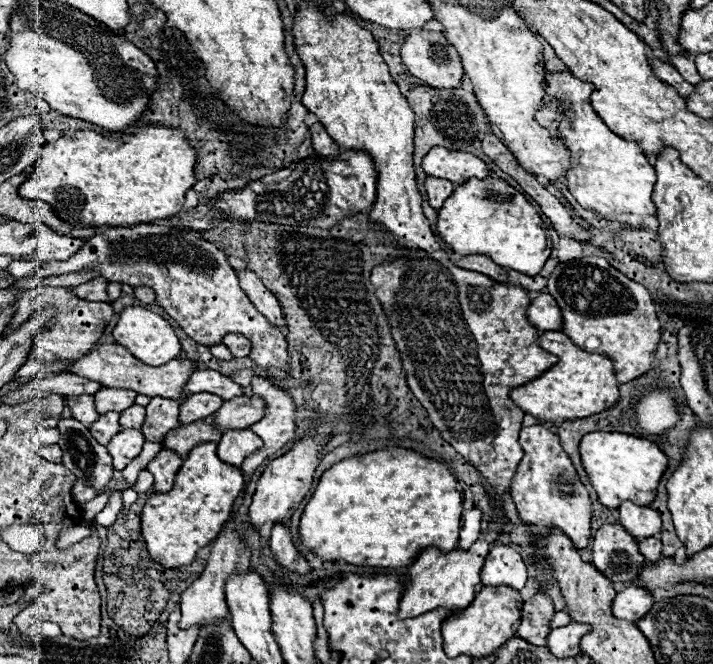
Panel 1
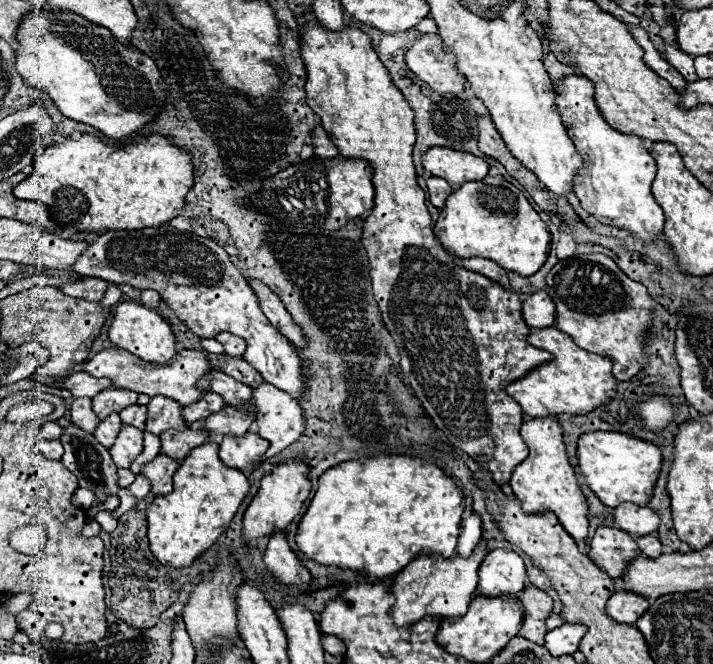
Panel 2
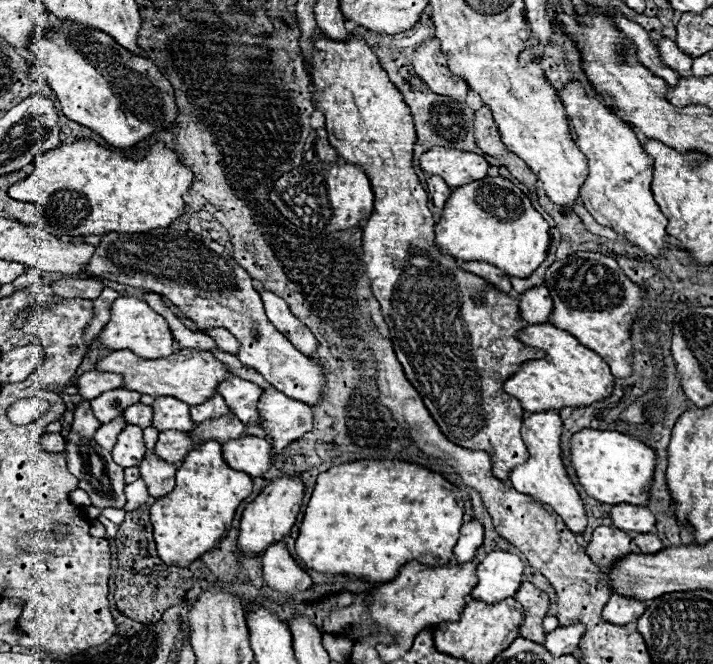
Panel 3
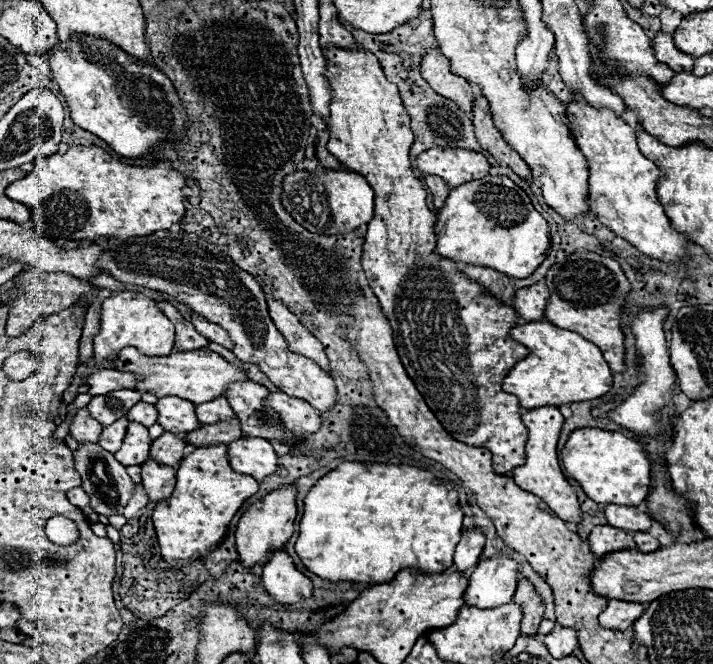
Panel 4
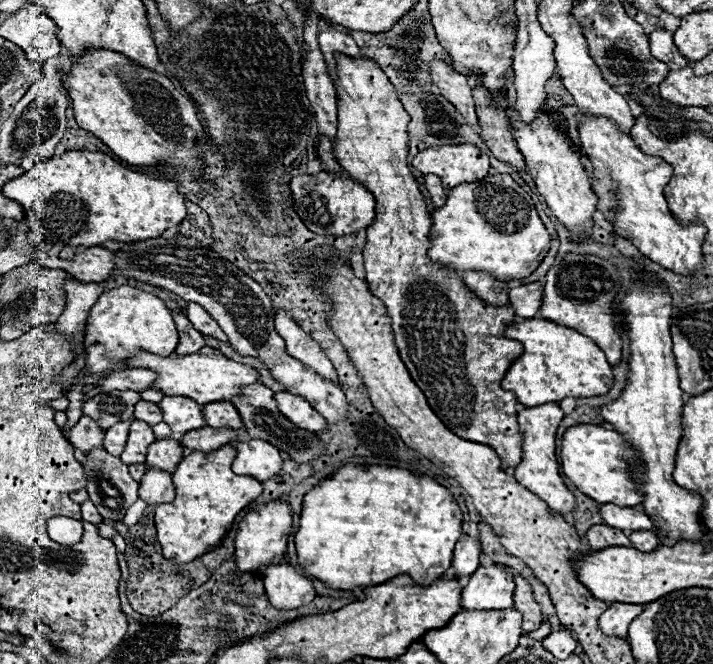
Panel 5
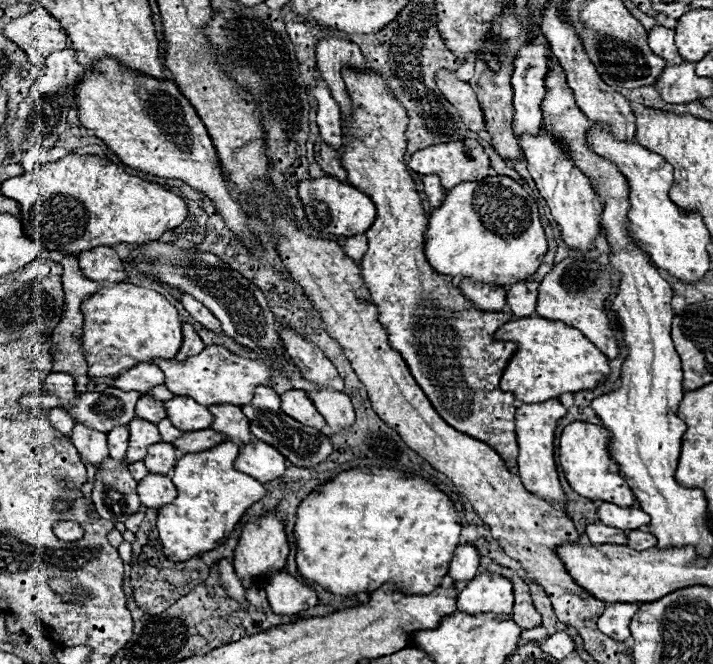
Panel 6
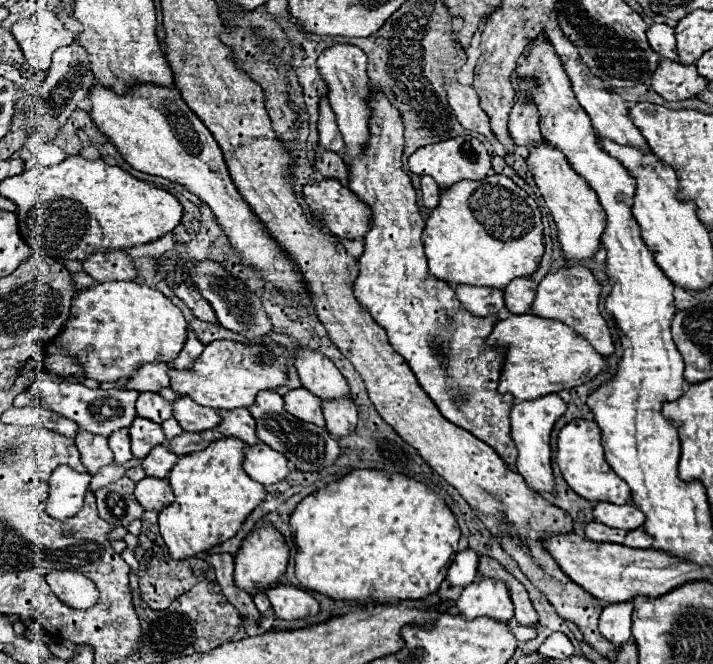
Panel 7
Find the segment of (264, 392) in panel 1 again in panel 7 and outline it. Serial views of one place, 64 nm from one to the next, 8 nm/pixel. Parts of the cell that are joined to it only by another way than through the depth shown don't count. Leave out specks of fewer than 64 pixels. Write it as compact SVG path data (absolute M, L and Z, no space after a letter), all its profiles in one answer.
M296 388L284 396L284 410L304 422L312 422L320 428L324 426L322 400L314 394L310 394L306 388Z

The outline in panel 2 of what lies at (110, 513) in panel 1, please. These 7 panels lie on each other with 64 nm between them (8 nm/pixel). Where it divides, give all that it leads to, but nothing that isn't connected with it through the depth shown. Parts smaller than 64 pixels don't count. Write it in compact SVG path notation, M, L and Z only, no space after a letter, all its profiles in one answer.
M102 510L100 514L96 514L96 522L110 534L110 532L114 532L116 530L116 526L118 526L118 520L116 518L112 518L112 514L108 514L108 510Z

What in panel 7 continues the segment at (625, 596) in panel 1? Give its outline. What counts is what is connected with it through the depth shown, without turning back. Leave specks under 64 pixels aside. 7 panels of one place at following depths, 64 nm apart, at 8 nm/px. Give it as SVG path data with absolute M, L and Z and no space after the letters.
M618 602L606 606L600 616L598 626L602 636L608 638L608 642L612 642L618 648L632 636L632 612L634 612L632 602Z

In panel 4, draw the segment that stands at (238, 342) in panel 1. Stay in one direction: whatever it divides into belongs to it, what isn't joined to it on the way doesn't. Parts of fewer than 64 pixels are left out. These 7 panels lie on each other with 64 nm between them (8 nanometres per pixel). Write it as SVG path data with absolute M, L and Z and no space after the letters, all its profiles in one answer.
M192 312L190 322L192 322L194 328L200 330L200 334L204 334L208 340L212 340L212 342L216 342L216 344L222 344L224 348L232 348L230 336L228 336L220 326L216 326L216 324L212 324L212 322L208 322L208 320L204 320L204 318L202 318L200 314L196 314L196 312Z

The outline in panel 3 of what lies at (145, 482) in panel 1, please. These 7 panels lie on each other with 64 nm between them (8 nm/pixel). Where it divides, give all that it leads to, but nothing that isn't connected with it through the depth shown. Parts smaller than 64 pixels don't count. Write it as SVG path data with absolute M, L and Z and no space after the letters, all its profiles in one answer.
M136 480L136 482L132 482L132 484L128 484L126 486L126 498L128 498L128 502L126 502L126 512L132 512L132 510L136 510L136 508L140 508L146 500L148 500L148 492L146 492L146 484L142 482L142 480Z

